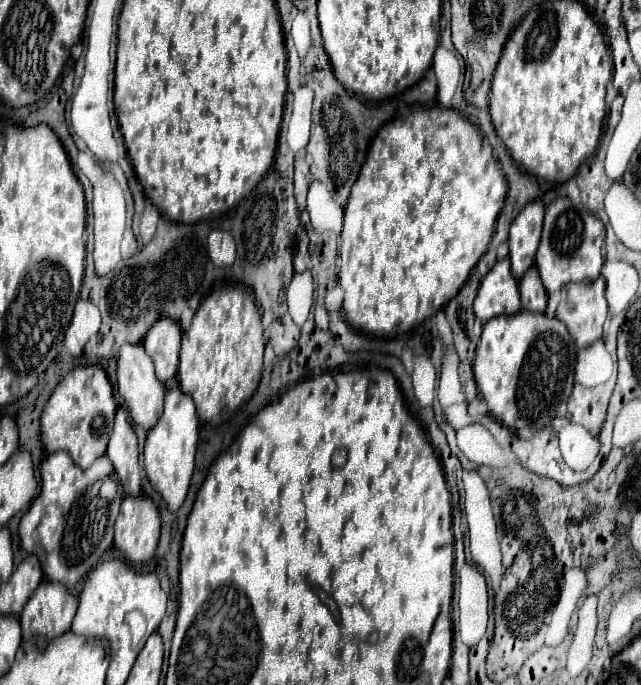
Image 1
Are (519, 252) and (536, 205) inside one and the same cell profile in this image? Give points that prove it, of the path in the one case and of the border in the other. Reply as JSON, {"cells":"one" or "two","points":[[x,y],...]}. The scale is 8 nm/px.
{"cells":"one","points":[[520,252],[535,235]]}

